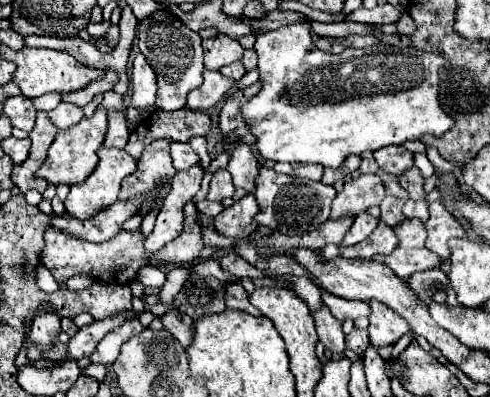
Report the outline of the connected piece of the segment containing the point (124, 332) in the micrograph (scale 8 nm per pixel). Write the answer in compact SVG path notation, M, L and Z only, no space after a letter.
M131 318L131 320L125 320L119 328L115 328L113 332L109 332L95 348L95 352L91 354L91 362L93 364L105 364L105 366L111 366L117 356L119 356L119 348L123 342L127 342L131 336L143 332L145 326L139 322L139 318Z

